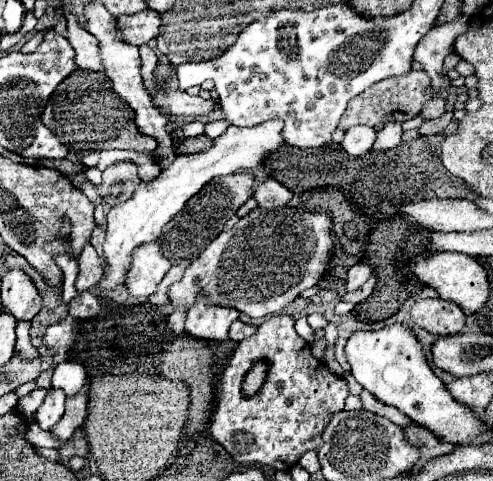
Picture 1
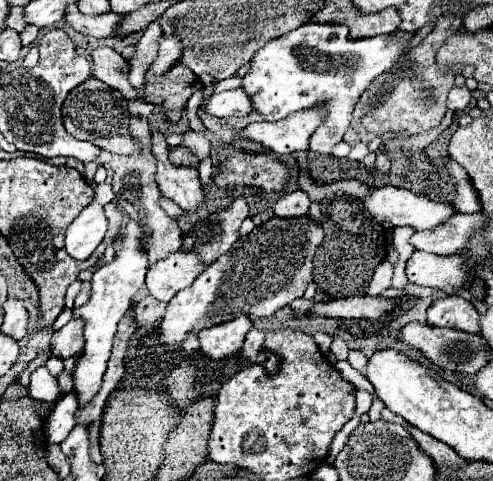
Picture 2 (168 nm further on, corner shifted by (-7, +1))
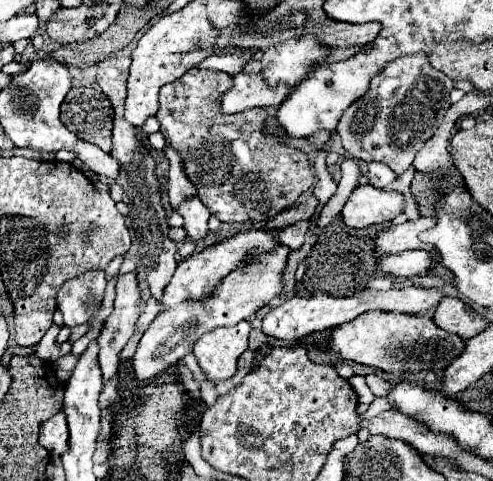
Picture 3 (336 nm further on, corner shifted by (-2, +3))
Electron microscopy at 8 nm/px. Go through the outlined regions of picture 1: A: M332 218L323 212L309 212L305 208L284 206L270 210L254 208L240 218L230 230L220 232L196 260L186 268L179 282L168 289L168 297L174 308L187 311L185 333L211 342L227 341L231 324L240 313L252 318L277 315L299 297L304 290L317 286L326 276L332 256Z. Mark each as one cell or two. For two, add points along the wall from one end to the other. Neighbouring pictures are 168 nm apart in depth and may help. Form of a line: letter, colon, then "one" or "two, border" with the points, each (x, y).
A: two, border (187, 310), (194, 297), (202, 291), (212, 303), (235, 307), (240, 312)

